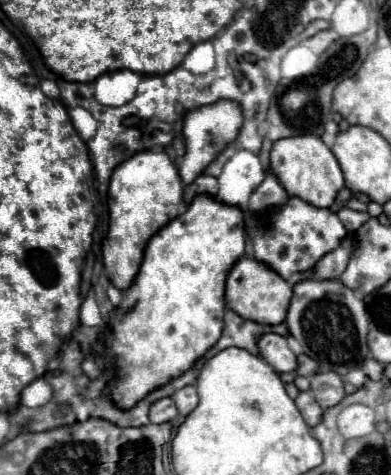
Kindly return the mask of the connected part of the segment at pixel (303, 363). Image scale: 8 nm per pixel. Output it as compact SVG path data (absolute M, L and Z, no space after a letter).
M300 354L300 356L298 356L298 368L296 368L296 372L298 372L300 376L312 376L316 370L318 370L318 362L316 362L316 360L312 360L312 358L306 356L306 354Z

